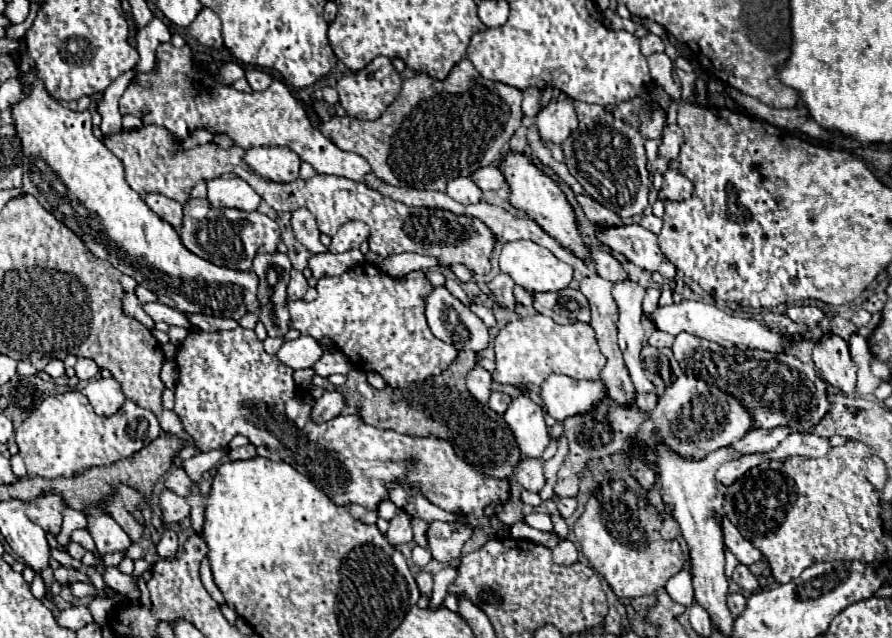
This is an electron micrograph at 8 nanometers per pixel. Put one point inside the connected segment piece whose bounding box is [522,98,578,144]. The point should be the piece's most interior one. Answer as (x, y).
(557, 121)

